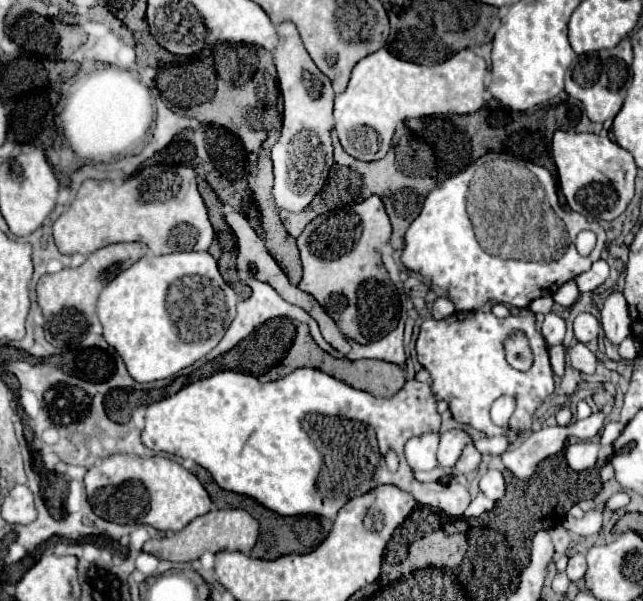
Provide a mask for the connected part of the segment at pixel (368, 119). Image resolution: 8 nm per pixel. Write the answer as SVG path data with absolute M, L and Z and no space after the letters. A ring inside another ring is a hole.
M387 49L367 55L355 65L349 87L335 97L335 131L341 147L359 161L383 159L397 123L427 115L469 115L485 105L487 65L473 49L463 49L437 65L417 65L393 57Z

